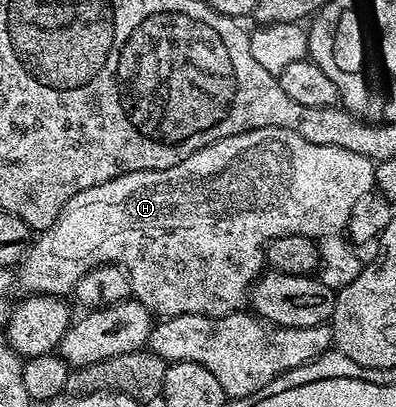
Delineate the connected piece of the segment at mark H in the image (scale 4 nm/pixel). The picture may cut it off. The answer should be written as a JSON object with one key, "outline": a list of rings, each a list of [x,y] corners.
{"outline":[[[264,127],[263,129],[248,130],[246,133],[234,134],[230,138],[222,138],[211,145],[196,150],[184,163],[167,165],[160,169],[145,169],[144,171],[132,171],[119,177],[113,177],[110,181],[100,183],[96,187],[88,187],[68,203],[60,211],[60,215],[52,223],[52,227],[41,234],[42,237],[31,244],[27,254],[20,262],[20,285],[34,295],[66,295],[73,290],[76,282],[88,271],[92,271],[98,265],[120,265],[128,267],[132,274],[132,293],[138,302],[149,309],[151,314],[159,318],[175,317],[176,315],[208,315],[209,317],[223,317],[229,313],[237,313],[247,304],[250,296],[250,287],[263,272],[266,265],[266,246],[273,237],[284,235],[304,235],[321,239],[323,237],[339,236],[347,228],[349,217],[353,208],[357,206],[357,200],[365,193],[375,188],[374,183],[375,162],[370,161],[364,155],[356,155],[356,151],[348,151],[344,147],[325,146],[308,142],[300,135],[290,130],[282,130],[280,127]]]}

